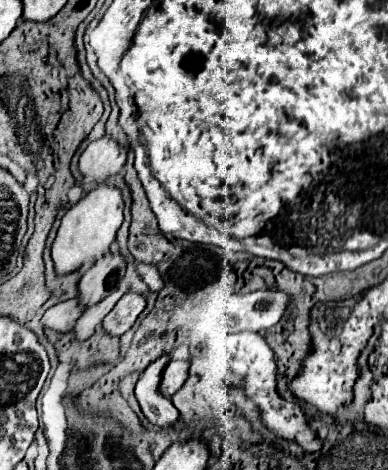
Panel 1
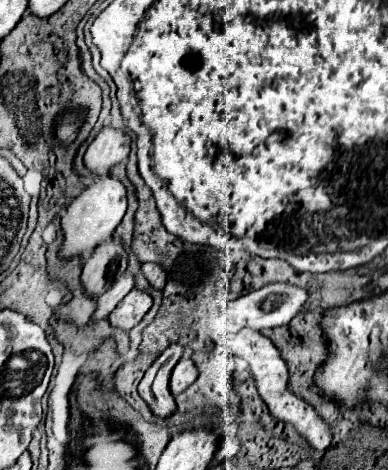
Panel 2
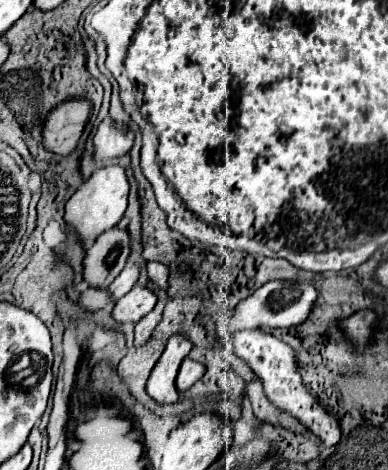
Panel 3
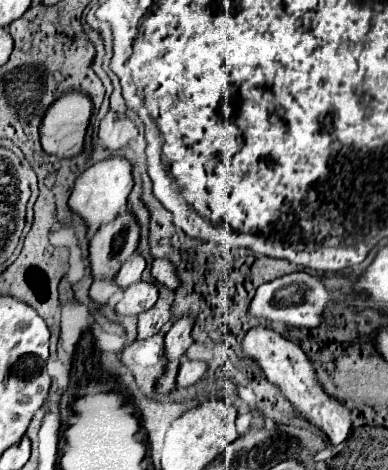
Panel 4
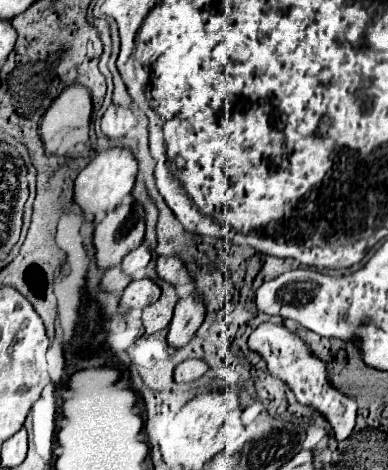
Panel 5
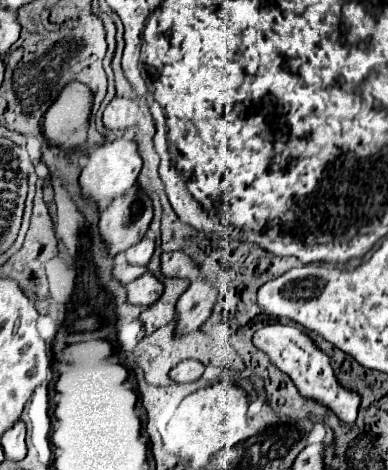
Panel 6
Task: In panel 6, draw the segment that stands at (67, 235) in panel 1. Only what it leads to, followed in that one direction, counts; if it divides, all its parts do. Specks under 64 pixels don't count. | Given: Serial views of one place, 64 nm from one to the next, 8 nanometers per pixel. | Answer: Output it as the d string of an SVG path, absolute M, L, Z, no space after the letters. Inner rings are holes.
M116 138L112 142L106 142L104 146L90 148L86 154L86 164L84 164L82 174L80 174L82 194L86 198L94 200L102 212L106 208L106 204L110 204L110 200L120 196L120 192L126 192L136 182L140 168L142 168L142 158L138 154L136 140Z

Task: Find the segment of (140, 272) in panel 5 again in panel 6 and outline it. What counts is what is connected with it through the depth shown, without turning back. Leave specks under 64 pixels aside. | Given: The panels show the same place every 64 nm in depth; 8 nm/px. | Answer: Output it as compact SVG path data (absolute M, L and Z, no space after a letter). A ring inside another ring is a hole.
M144 236L138 244L134 244L132 248L126 250L126 262L130 264L148 264L150 258L152 258L152 252L154 252L154 240Z

